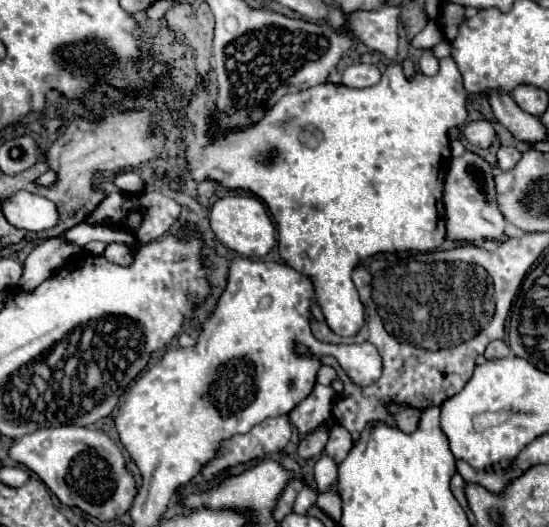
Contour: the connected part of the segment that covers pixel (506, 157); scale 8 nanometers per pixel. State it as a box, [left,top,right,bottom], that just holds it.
[497,145,521,171]

